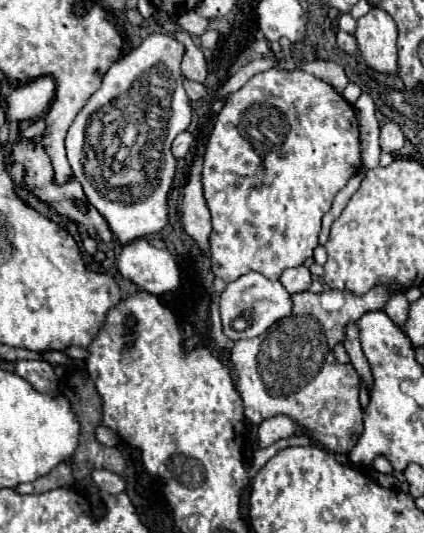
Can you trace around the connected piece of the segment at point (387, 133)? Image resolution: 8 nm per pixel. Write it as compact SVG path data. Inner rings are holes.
M389 122L381 128L381 152L389 152L389 154L397 154L403 148L403 132L397 124Z

